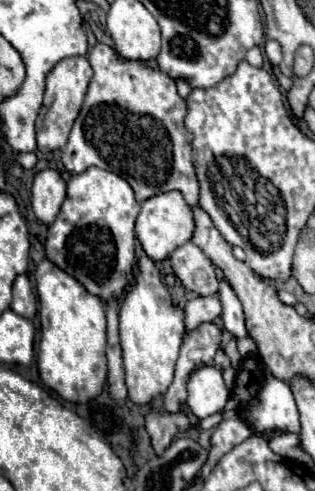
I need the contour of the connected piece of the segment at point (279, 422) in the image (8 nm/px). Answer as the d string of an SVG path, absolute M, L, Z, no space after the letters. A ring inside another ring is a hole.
M267 378L257 394L257 406L245 408L245 418L253 422L257 432L265 430L285 430L299 432L299 412L291 388L281 382Z

